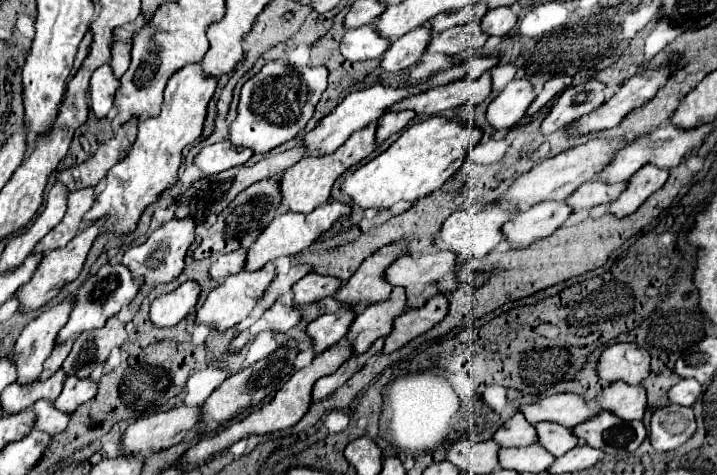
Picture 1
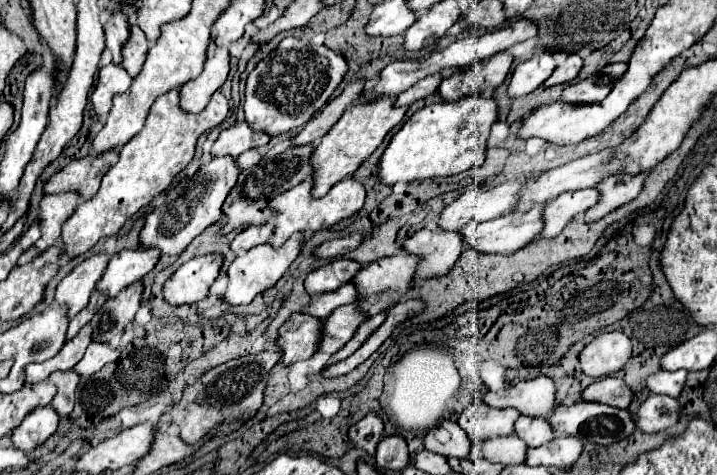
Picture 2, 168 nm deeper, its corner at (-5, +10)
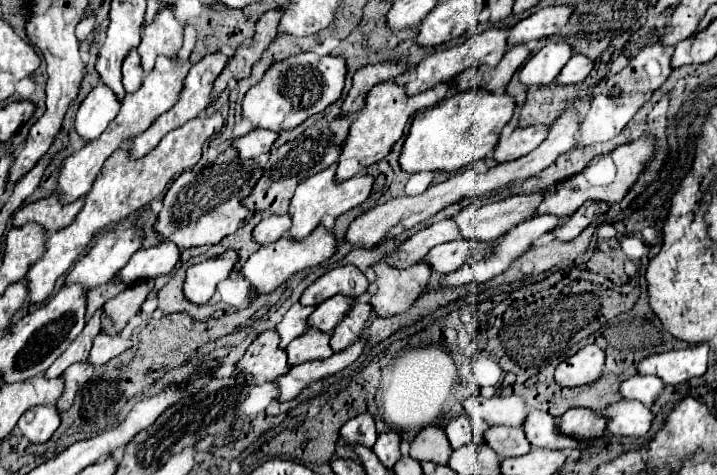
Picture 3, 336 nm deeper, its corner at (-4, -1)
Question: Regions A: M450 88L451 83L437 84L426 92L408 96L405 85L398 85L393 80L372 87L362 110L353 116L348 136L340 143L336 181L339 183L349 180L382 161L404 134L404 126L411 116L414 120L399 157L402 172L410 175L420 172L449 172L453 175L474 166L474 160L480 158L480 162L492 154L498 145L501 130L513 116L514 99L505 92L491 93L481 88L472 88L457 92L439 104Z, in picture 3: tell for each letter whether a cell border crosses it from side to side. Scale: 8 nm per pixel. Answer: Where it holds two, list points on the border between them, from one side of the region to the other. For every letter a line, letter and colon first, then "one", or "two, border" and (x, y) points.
A: two, border (438, 103), (421, 109), (412, 115)

